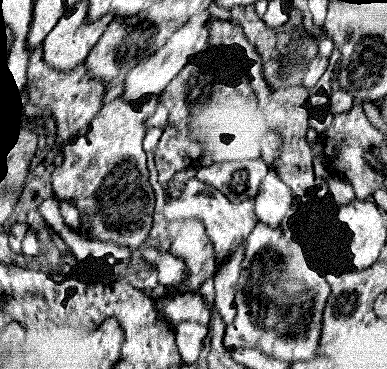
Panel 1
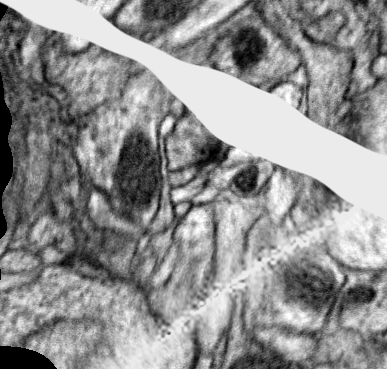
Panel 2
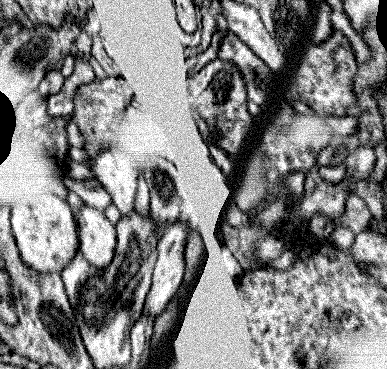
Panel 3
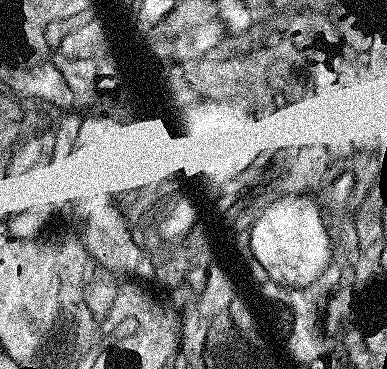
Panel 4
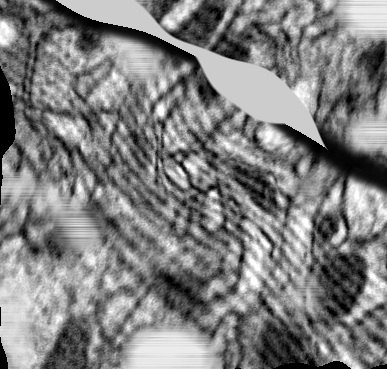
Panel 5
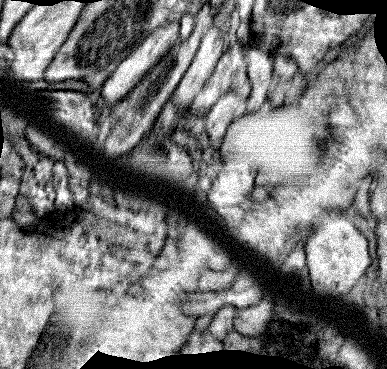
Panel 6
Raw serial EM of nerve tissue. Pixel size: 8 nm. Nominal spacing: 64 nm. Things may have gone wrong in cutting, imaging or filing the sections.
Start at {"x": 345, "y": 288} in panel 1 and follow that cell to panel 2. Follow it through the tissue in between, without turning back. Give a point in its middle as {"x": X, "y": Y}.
{"x": 365, "y": 308}

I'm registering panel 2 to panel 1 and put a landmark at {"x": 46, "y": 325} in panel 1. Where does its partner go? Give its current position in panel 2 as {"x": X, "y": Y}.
{"x": 27, "y": 302}

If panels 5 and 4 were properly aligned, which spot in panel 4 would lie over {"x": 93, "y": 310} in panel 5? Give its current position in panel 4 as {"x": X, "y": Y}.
{"x": 81, "y": 296}

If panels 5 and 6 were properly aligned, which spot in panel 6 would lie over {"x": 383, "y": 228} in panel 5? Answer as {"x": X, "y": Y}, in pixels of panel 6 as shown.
{"x": 348, "y": 288}

